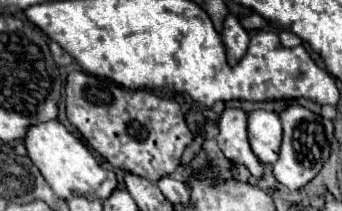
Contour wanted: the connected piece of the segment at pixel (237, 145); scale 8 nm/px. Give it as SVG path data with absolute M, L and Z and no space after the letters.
M226 108L218 124L218 146L230 162L246 166L254 178L262 180L264 168L248 144L247 117L248 114L239 108Z

